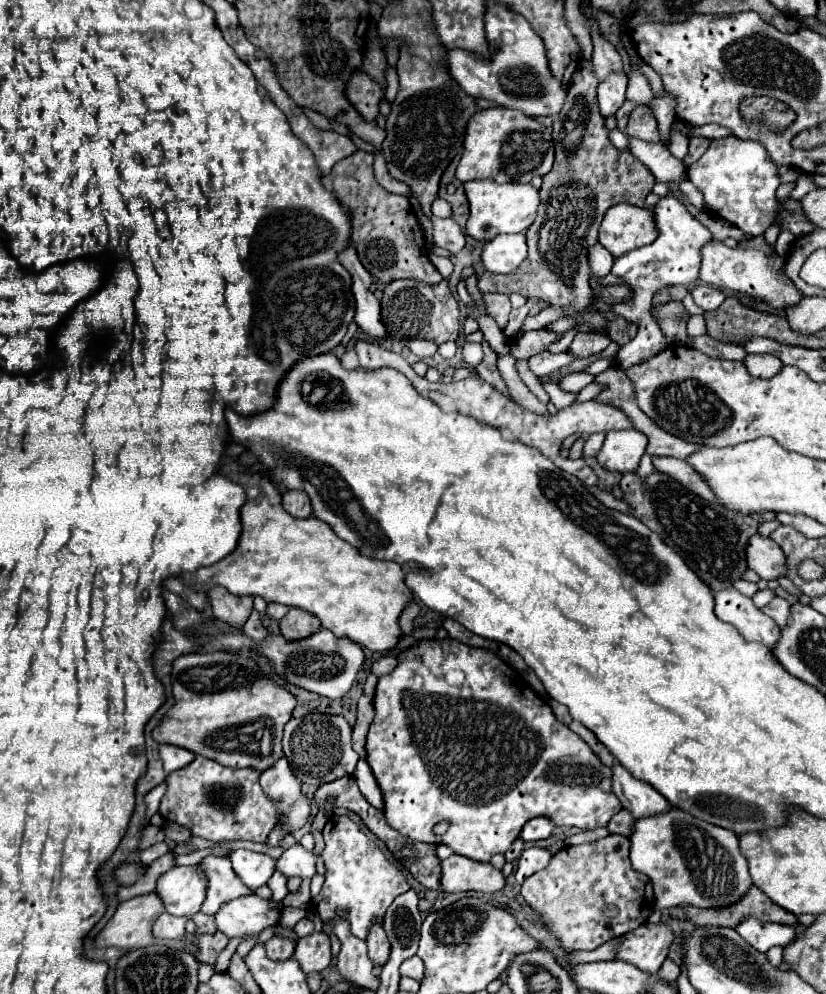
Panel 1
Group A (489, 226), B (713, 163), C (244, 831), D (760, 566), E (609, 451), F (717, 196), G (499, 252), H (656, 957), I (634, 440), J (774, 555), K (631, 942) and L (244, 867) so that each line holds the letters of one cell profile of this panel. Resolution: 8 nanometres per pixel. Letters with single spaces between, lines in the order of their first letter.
A
B F
C
D J
E I
G
H K
L

